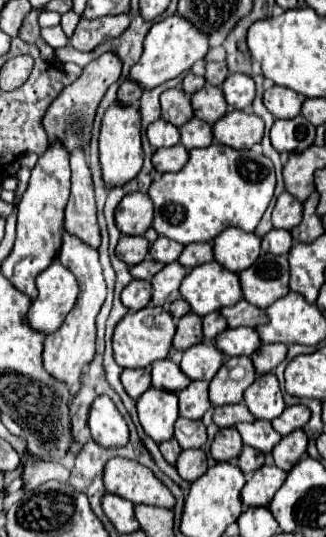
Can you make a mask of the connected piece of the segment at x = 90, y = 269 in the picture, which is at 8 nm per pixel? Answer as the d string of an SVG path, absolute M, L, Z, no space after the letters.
M63 229L63 245L59 249L59 261L75 275L77 283L79 283L79 297L75 307L71 309L71 313L67 315L63 327L59 331L55 331L55 335L45 337L45 349L43 349L43 365L45 371L55 377L57 381L65 383L69 387L69 405L73 405L75 395L81 389L81 373L83 367L87 367L95 355L95 337L97 337L97 327L95 327L95 317L105 301L107 295L107 287L105 287L105 279L101 275L101 265L97 259L97 251L83 243L83 239L79 239L77 235L71 235L69 231Z

